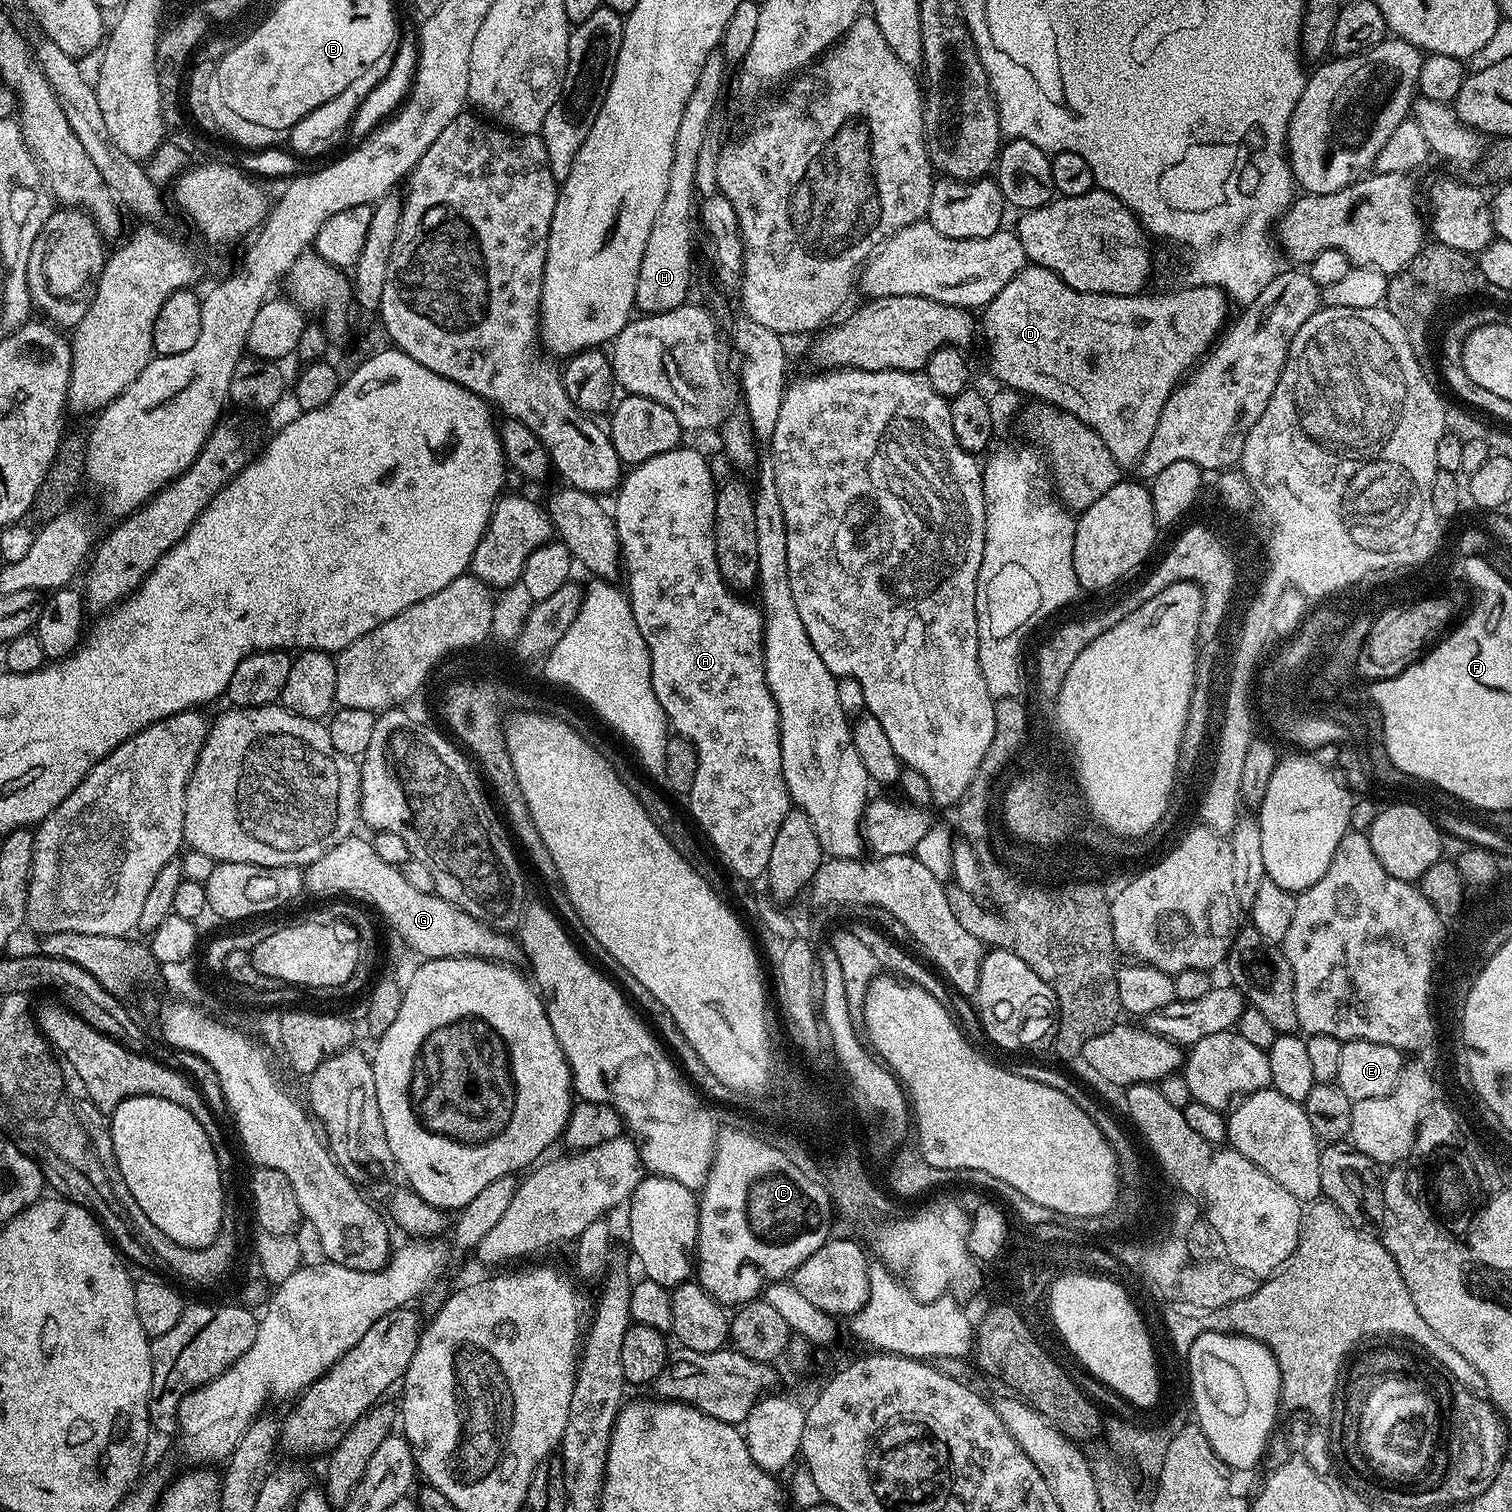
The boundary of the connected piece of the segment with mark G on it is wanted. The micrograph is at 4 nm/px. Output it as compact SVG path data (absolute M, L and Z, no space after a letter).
M360 834L349 836L334 846L334 850L307 865L304 883L309 893L312 891L328 896L324 898L347 898L364 906L373 904L392 923L393 930L424 960L476 956L480 960L512 962L516 952L518 956L517 941L509 933L483 924L441 896L414 890L414 886L406 882L403 871L395 864L382 862L374 851L371 839L363 840Z

